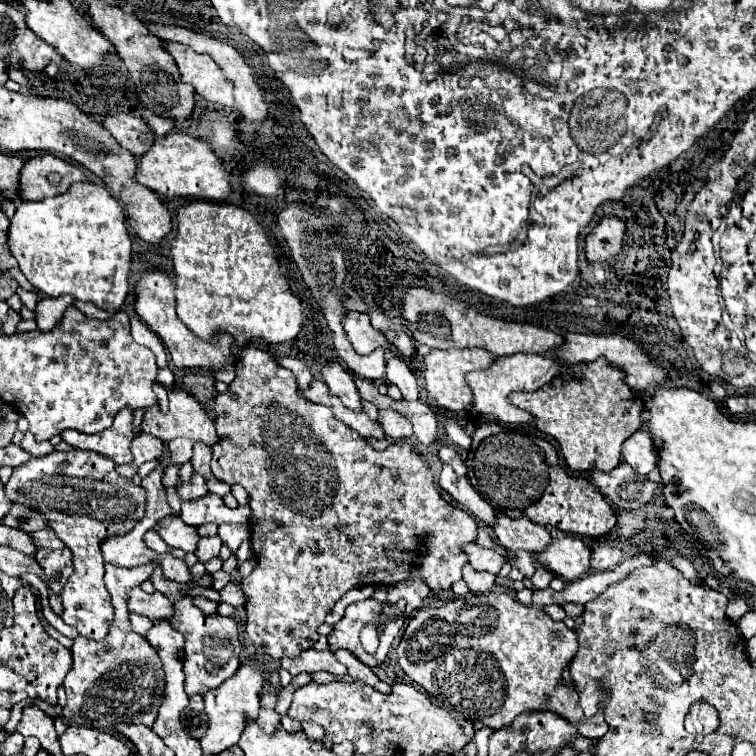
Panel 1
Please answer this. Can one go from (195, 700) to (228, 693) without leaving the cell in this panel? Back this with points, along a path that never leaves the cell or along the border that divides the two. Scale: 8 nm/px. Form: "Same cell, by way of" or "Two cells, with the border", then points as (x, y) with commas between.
Two cells, with the border (199, 740), (200, 737), (203, 735), (203, 732), (207, 731), (207, 724), (209, 724), (209, 717), (205, 710), (205, 704), (203, 704), (203, 696)

